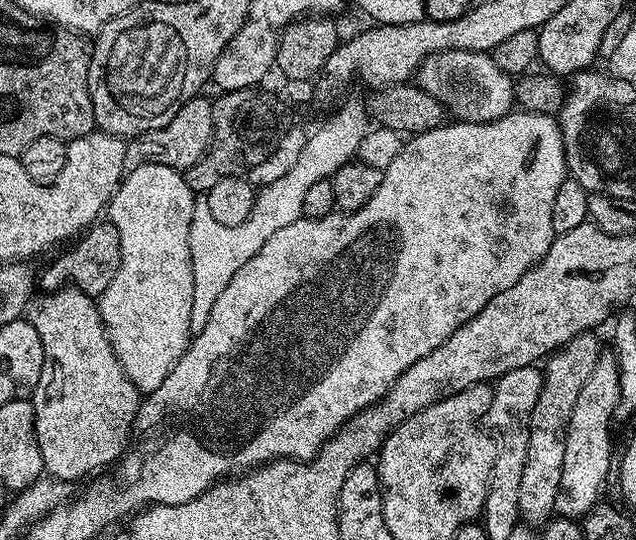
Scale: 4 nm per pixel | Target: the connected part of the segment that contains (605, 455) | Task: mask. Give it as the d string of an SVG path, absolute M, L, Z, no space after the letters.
M603 352L598 358L596 367L592 367L592 375L588 375L588 383L580 387L580 396L576 398L576 407L572 407L572 419L566 428L566 442L564 443L564 471L560 471L560 491L556 491L555 514L559 517L581 519L599 504L602 484L606 476L612 473L612 457L610 461L610 425L615 424L614 412L620 397L619 358L613 352Z

